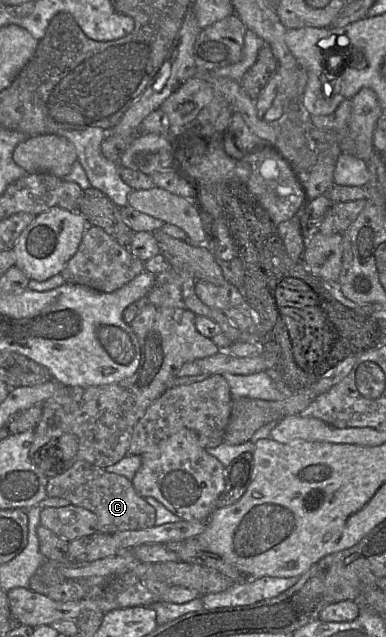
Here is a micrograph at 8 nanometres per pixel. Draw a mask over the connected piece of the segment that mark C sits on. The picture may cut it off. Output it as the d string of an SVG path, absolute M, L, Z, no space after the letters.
M78 460L62 474L49 478L46 485L47 497L67 499L71 504L83 507L98 518L98 532L113 534L128 530L141 530L156 526L156 510L135 490L132 481L126 477L109 473Z

